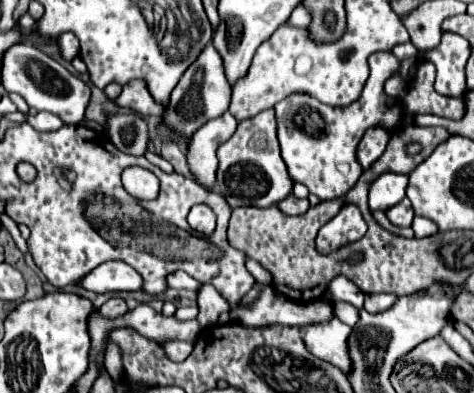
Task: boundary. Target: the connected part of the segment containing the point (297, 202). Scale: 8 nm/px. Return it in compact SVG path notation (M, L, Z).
M288 195L286 199L282 199L280 203L278 203L278 209L282 211L282 213L286 213L286 215L302 215L302 213L306 213L308 211L308 199L298 199L298 197L294 197L294 195Z

